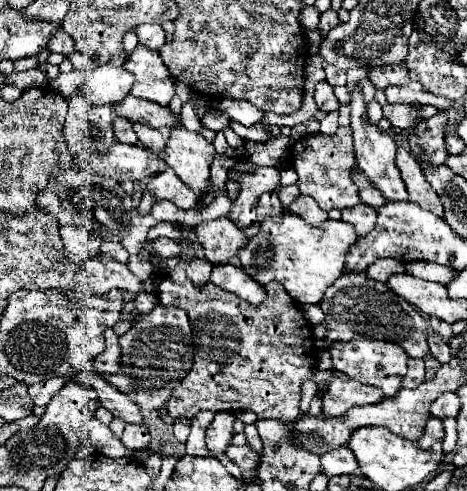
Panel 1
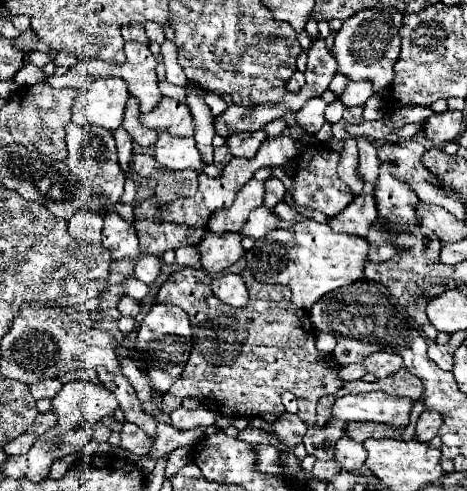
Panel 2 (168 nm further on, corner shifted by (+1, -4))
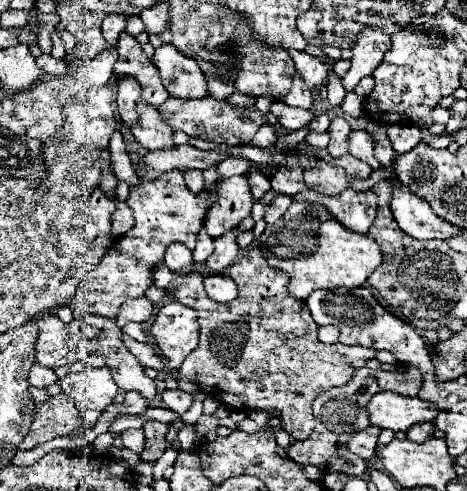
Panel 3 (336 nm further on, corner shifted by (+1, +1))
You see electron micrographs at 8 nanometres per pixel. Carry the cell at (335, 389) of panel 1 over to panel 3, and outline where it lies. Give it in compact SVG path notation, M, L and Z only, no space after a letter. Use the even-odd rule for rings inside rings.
M379 392L371 396L365 406L369 412L371 424L379 428L389 428L393 432L407 432L413 424L433 422L437 416L437 408L421 398L409 398L397 392Z

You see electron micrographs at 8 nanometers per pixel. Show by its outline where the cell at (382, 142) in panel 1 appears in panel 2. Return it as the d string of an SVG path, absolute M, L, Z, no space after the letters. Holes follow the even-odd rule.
M381 165L379 181L377 181L377 209L379 217L385 217L391 223L411 223L417 225L417 195L409 189L409 185L401 185L391 175L391 165Z

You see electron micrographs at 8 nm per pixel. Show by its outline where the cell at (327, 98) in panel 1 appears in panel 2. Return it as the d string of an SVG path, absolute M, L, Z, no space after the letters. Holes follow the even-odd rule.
M313 97L309 99L303 109L297 111L297 125L307 131L307 133L317 133L321 129L321 125L325 123L325 107L327 103L321 97Z

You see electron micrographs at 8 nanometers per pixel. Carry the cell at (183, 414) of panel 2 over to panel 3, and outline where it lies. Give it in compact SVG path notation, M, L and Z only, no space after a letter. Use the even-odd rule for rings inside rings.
M165 390L163 392L163 402L165 402L165 406L169 408L169 410L173 410L173 412L177 412L179 416L183 416L189 408L191 408L191 404L193 404L193 398L187 394L187 392L183 392L183 390Z

